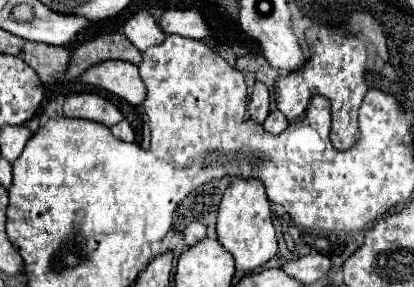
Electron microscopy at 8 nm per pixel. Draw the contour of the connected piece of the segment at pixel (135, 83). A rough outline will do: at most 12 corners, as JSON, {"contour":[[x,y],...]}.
{"contour":[[103,61],[81,81],[131,105],[145,99],[137,65]]}

